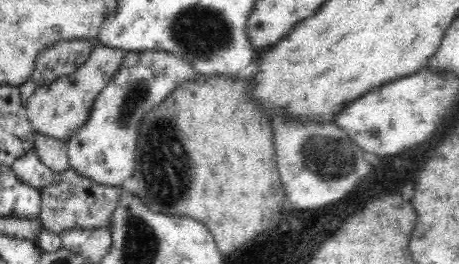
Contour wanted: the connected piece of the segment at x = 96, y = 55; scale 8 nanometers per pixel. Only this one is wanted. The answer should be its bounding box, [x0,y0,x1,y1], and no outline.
[26,44,126,141]

